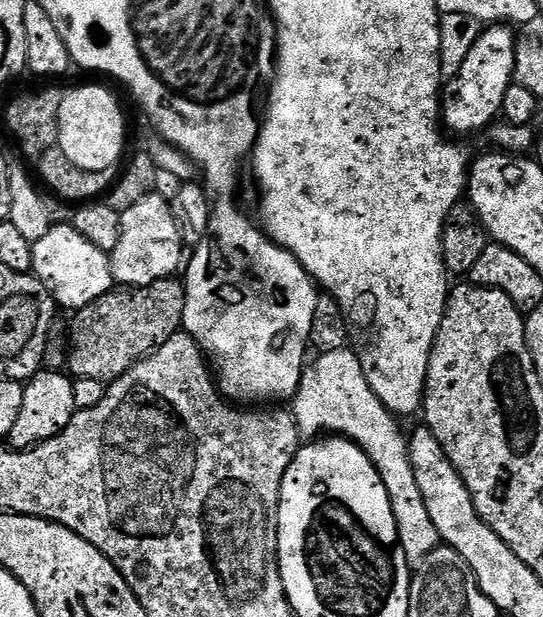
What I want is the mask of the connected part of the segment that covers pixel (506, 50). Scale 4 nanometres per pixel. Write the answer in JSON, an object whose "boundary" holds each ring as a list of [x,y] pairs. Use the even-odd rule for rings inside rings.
{"boundary":[[[492,25],[481,30],[479,37],[474,41],[473,48],[470,49],[469,56],[463,62],[457,75],[447,80],[442,91],[442,123],[451,134],[472,135],[475,131],[480,131],[483,127],[491,128],[497,122],[498,116],[503,112],[503,99],[507,90],[514,84],[516,74],[516,35],[513,28],[508,25]]]}

